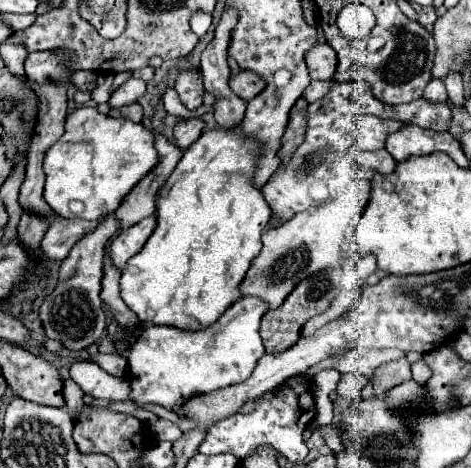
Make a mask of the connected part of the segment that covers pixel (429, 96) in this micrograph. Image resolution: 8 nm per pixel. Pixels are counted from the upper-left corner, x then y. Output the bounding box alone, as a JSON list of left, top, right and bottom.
[424,79,448,103]

